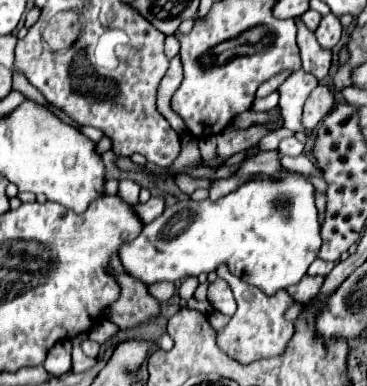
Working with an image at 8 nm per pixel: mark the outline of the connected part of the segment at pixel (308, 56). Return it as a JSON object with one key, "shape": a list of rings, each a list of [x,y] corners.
{"shape":[[[294,18],[294,22],[298,26],[298,46],[302,54],[302,70],[314,74],[318,80],[324,80],[330,70],[332,52],[318,46],[314,32],[300,18]]]}

